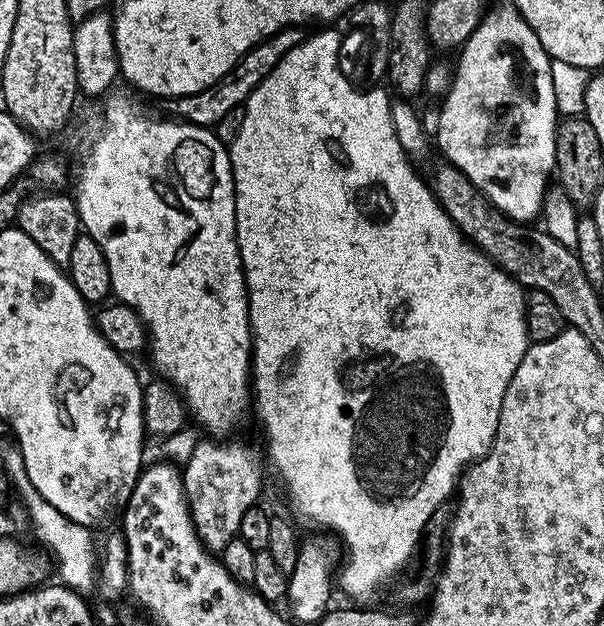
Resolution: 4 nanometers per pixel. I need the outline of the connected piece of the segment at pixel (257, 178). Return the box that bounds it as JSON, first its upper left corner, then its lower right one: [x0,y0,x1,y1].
[229,28,529,604]

